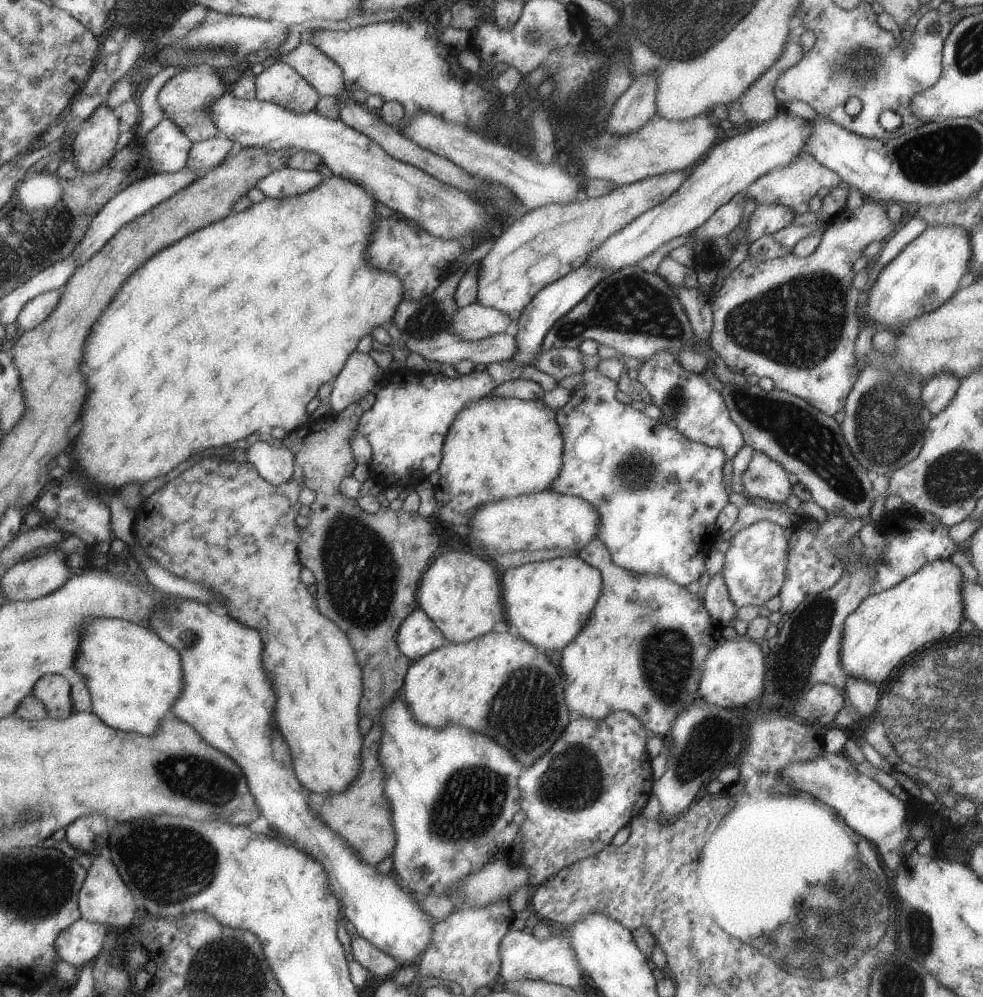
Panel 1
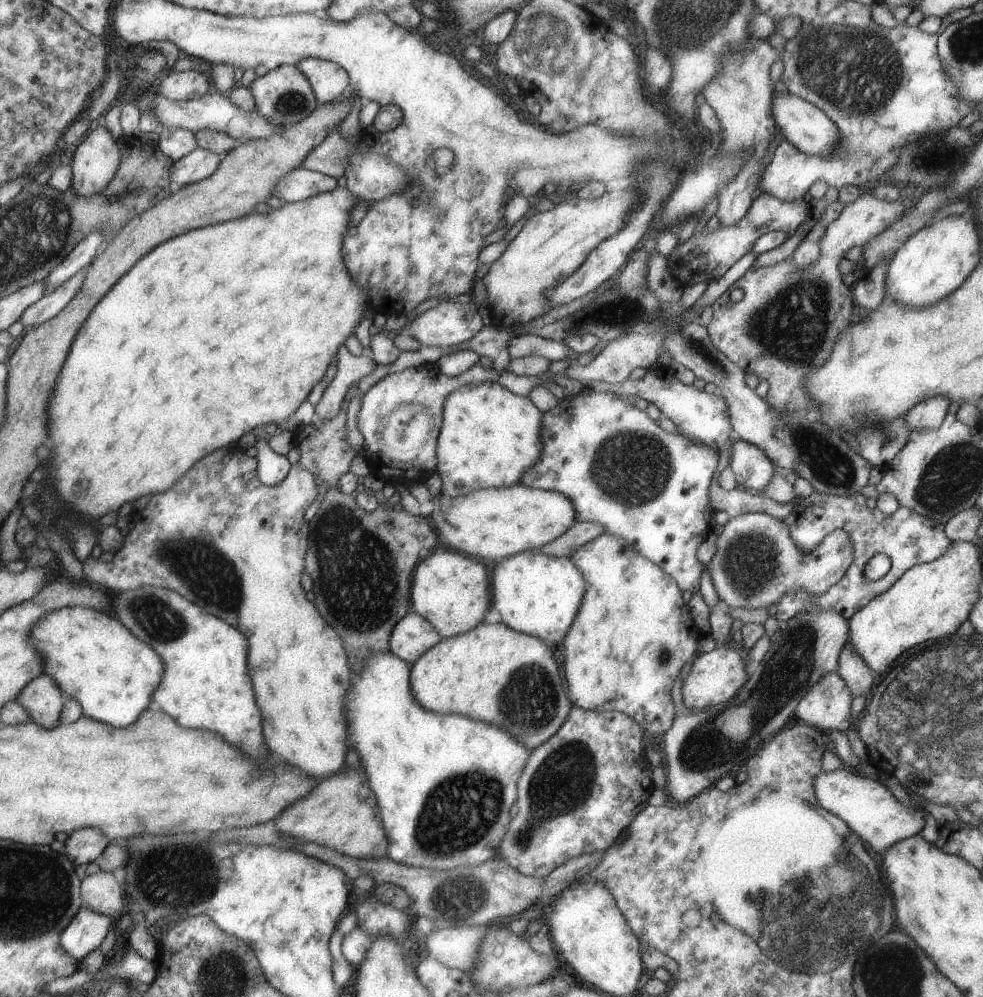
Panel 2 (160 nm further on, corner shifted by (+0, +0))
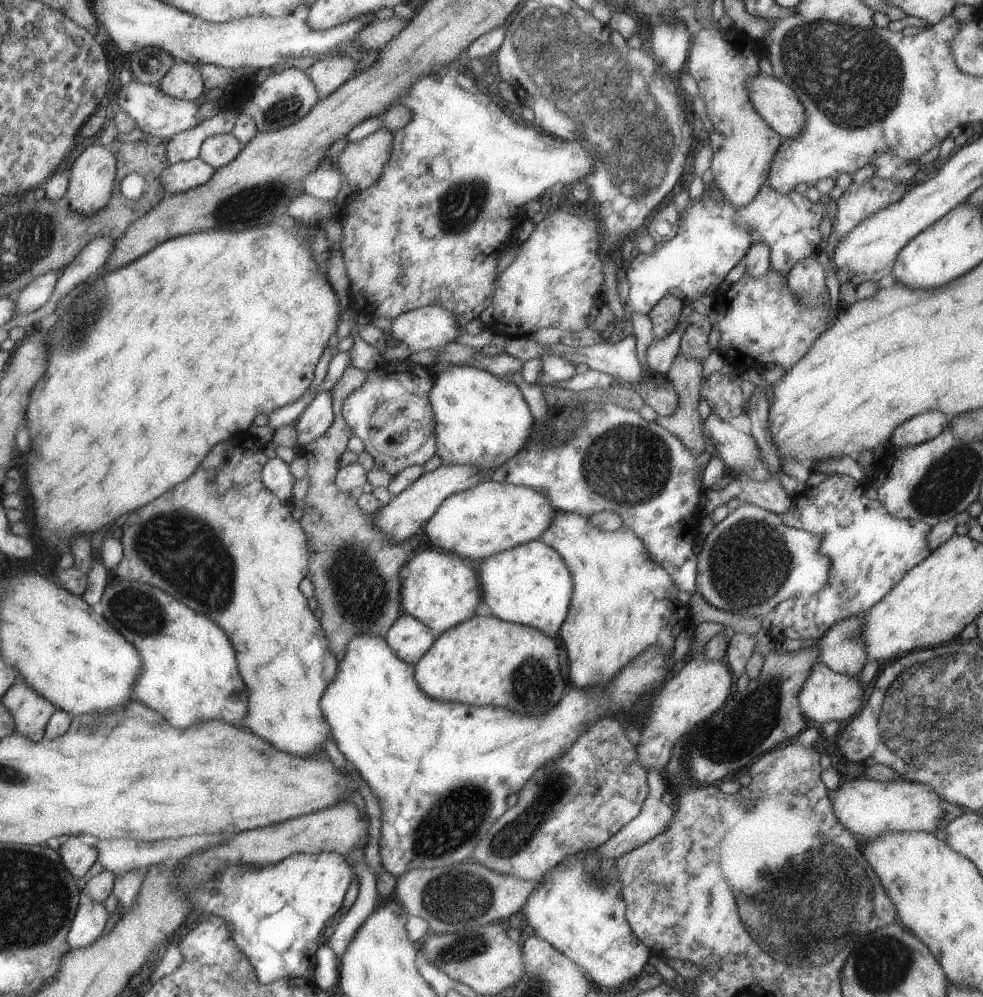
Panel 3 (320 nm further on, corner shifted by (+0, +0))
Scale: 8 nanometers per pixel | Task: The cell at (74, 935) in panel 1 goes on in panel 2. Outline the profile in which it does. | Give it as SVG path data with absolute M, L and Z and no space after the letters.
M79 907L69 924L61 931L59 944L78 962L91 950L99 948L112 920L87 907Z

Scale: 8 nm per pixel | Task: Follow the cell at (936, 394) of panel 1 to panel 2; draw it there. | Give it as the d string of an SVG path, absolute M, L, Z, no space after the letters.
M945 397L922 400L904 414L906 425L915 432L919 429L935 430L941 426L949 405L950 402Z

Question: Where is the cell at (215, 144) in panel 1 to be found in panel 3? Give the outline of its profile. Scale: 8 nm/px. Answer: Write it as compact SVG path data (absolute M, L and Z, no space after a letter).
M197 156L188 161L168 164L161 171L160 183L165 194L177 194L201 186L213 176L214 172L214 168Z

